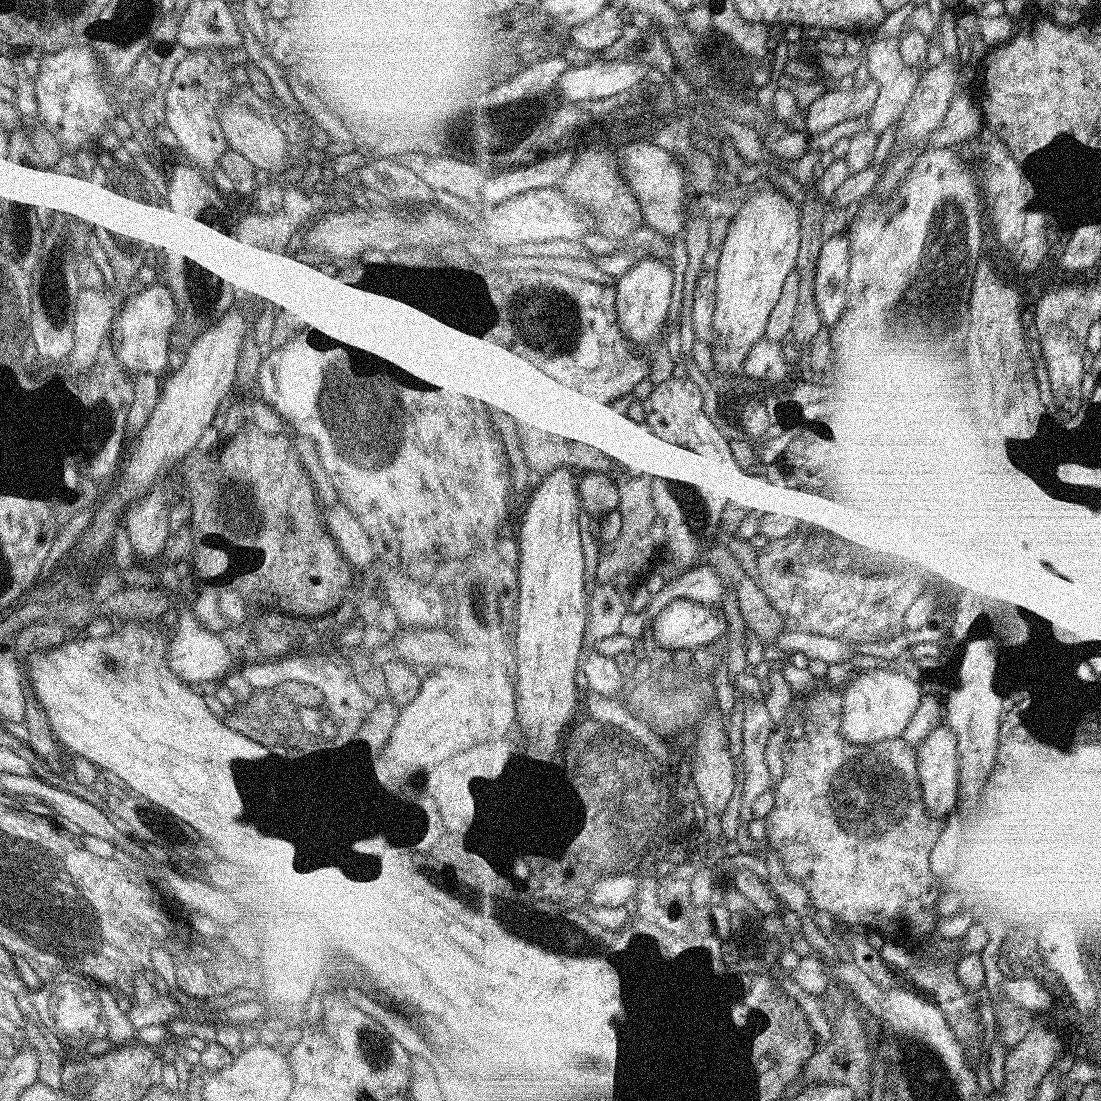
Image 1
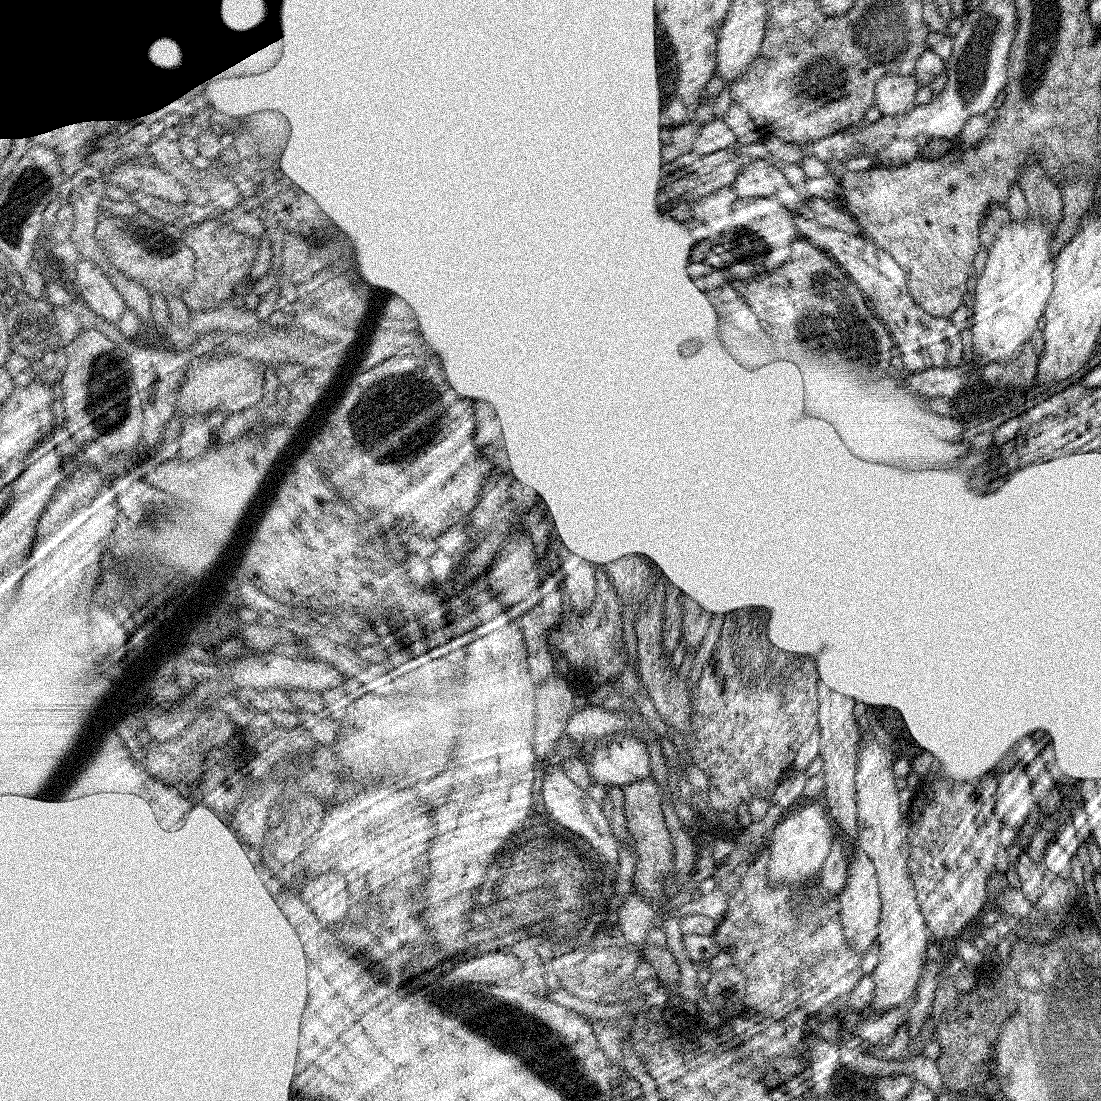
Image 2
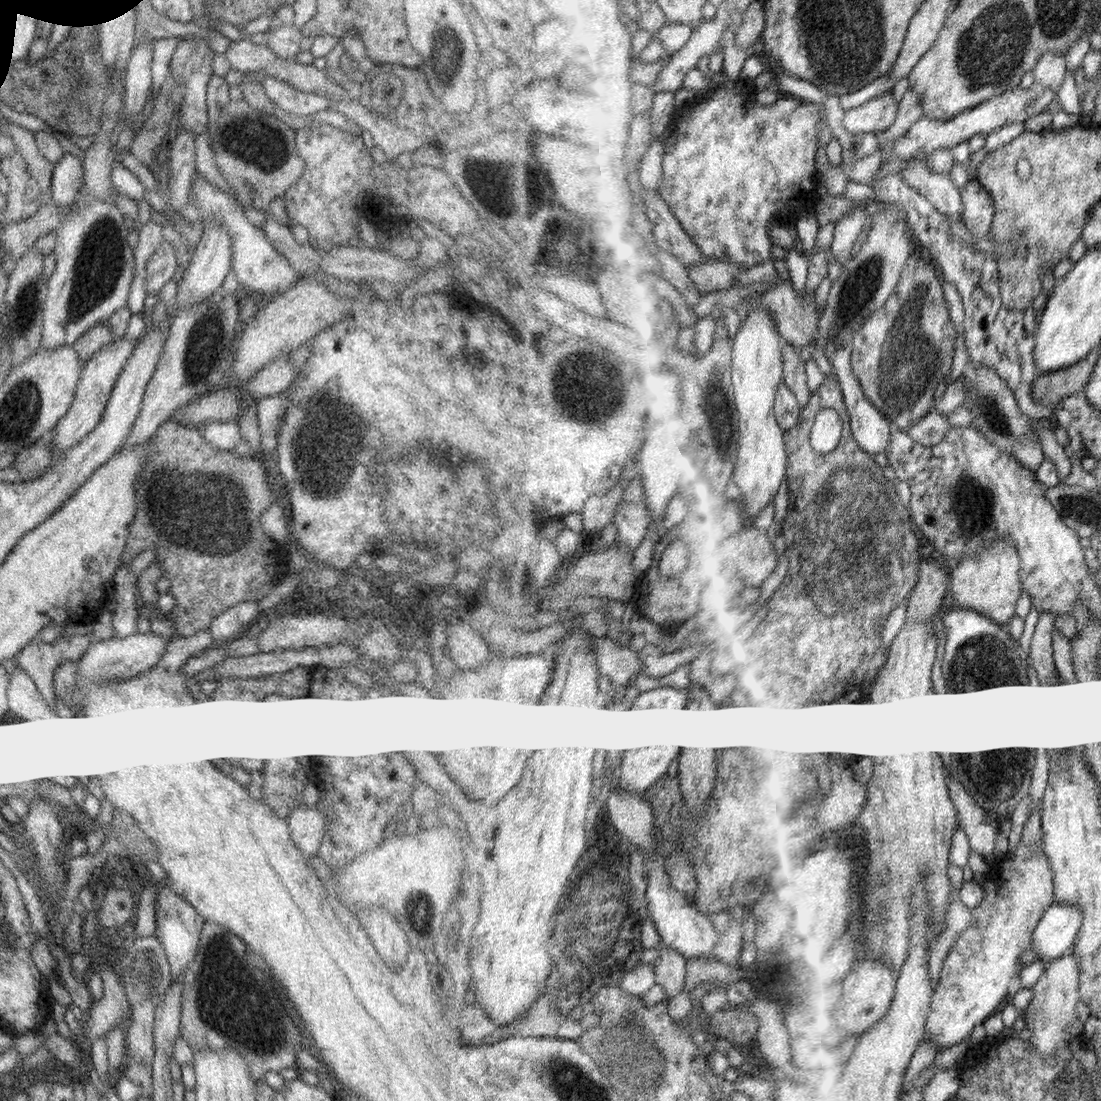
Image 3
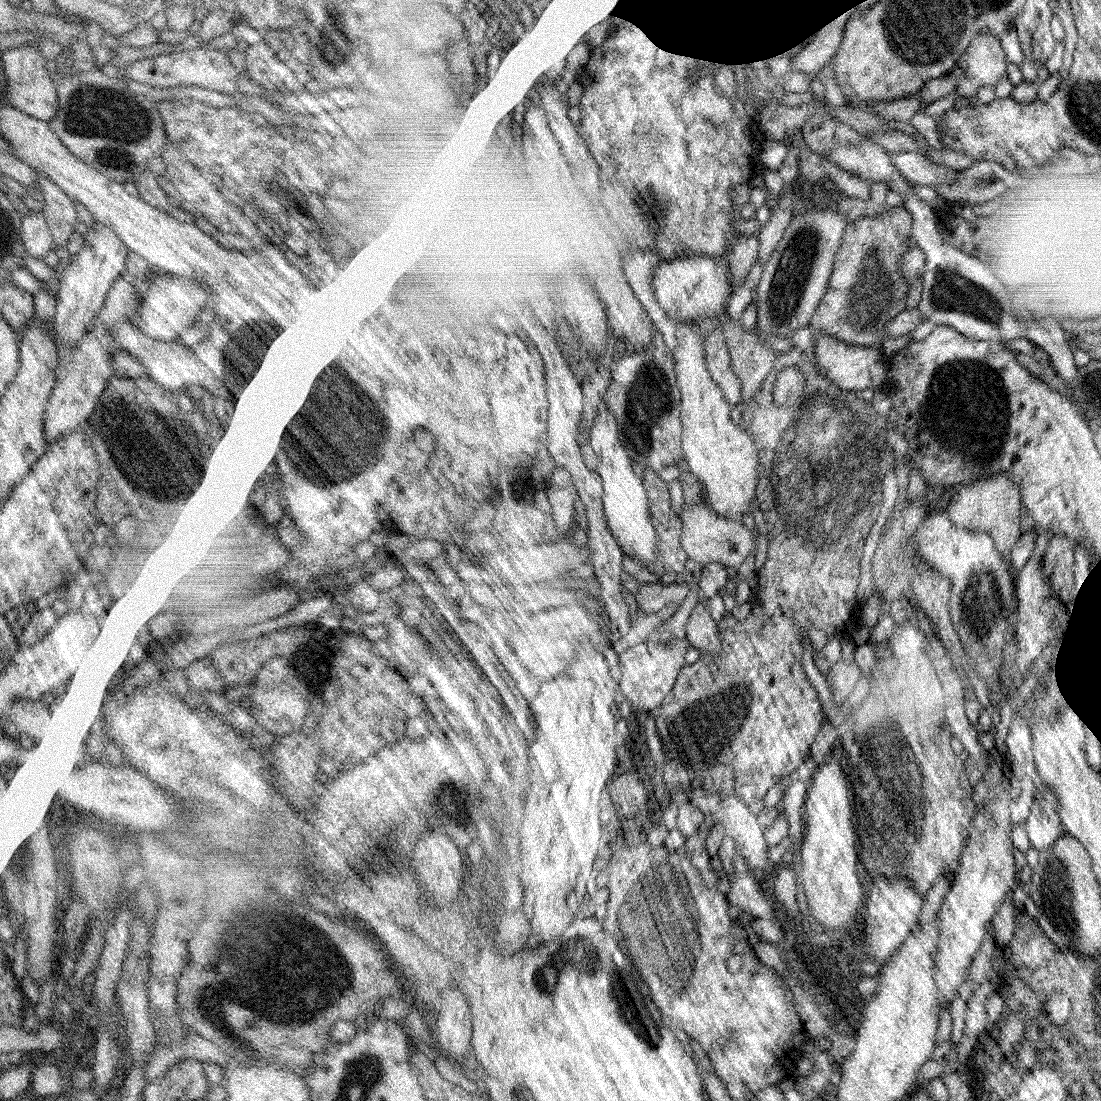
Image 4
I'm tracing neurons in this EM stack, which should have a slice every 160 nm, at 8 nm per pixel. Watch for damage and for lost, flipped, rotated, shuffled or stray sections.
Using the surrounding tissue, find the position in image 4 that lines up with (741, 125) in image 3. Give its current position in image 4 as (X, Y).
(666, 76)

